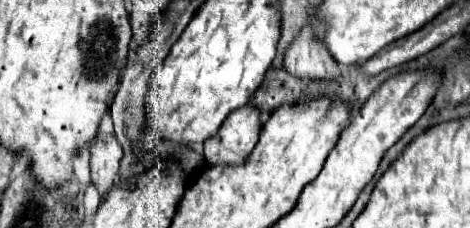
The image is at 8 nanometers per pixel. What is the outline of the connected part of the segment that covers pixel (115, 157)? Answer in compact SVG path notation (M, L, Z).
M100 135L92 141L92 159L90 159L90 169L92 169L92 183L100 191L100 195L106 195L108 189L116 183L118 179L118 167L122 159L122 147L118 145L114 135Z

